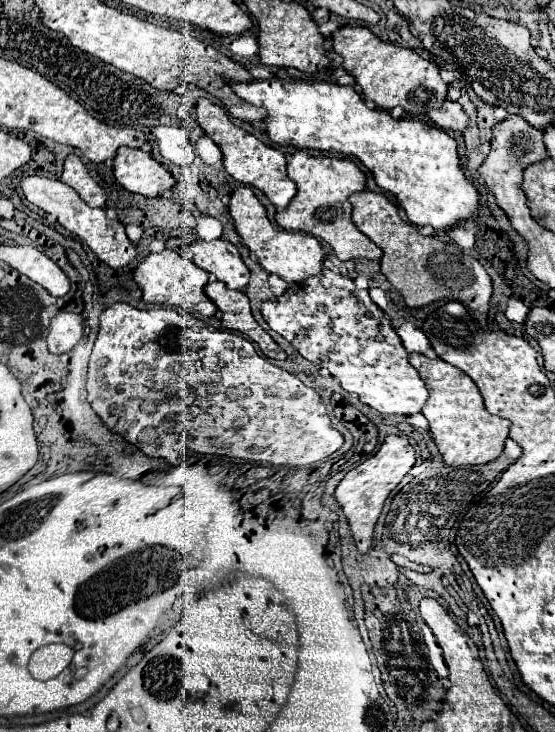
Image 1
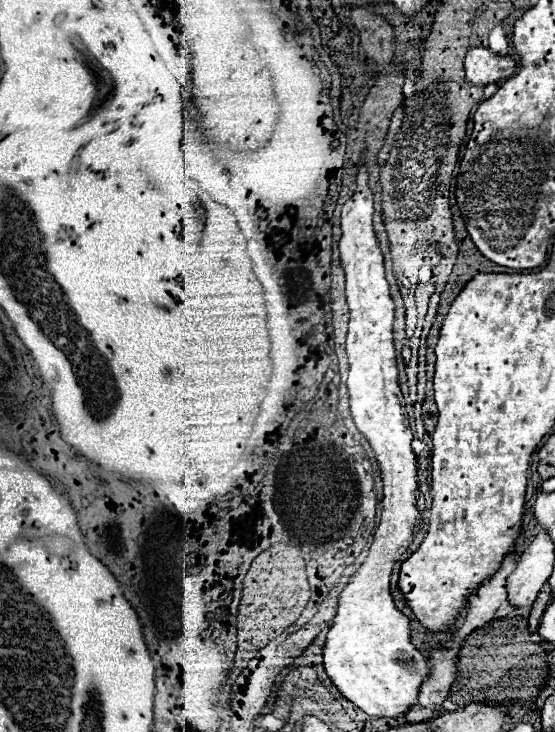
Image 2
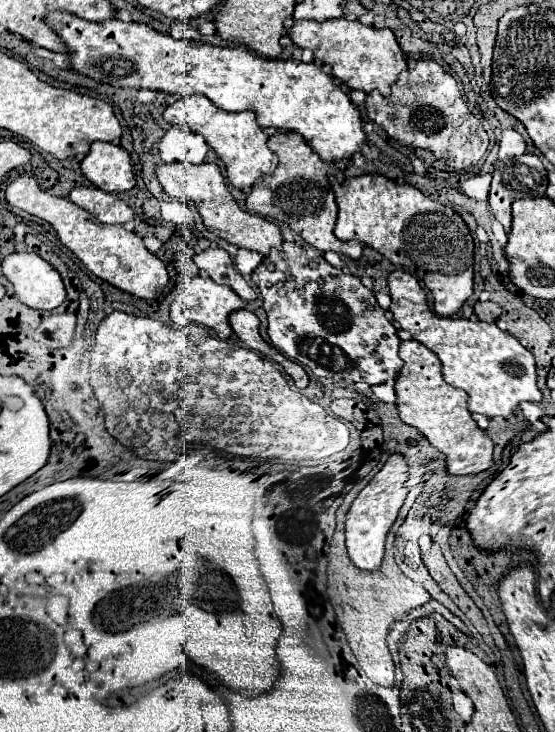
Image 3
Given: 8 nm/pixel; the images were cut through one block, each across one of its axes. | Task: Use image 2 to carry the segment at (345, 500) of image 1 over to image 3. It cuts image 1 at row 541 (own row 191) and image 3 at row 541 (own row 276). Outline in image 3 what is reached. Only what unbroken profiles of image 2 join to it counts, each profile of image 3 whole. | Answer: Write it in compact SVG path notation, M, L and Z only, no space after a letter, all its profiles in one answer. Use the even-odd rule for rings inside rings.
M392 454L384 468L366 484L366 488L358 494L358 498L352 502L348 514L346 514L346 548L350 560L360 570L374 570L380 568L384 558L384 540L394 524L408 490L404 488L404 482L408 480L408 464L402 454Z

